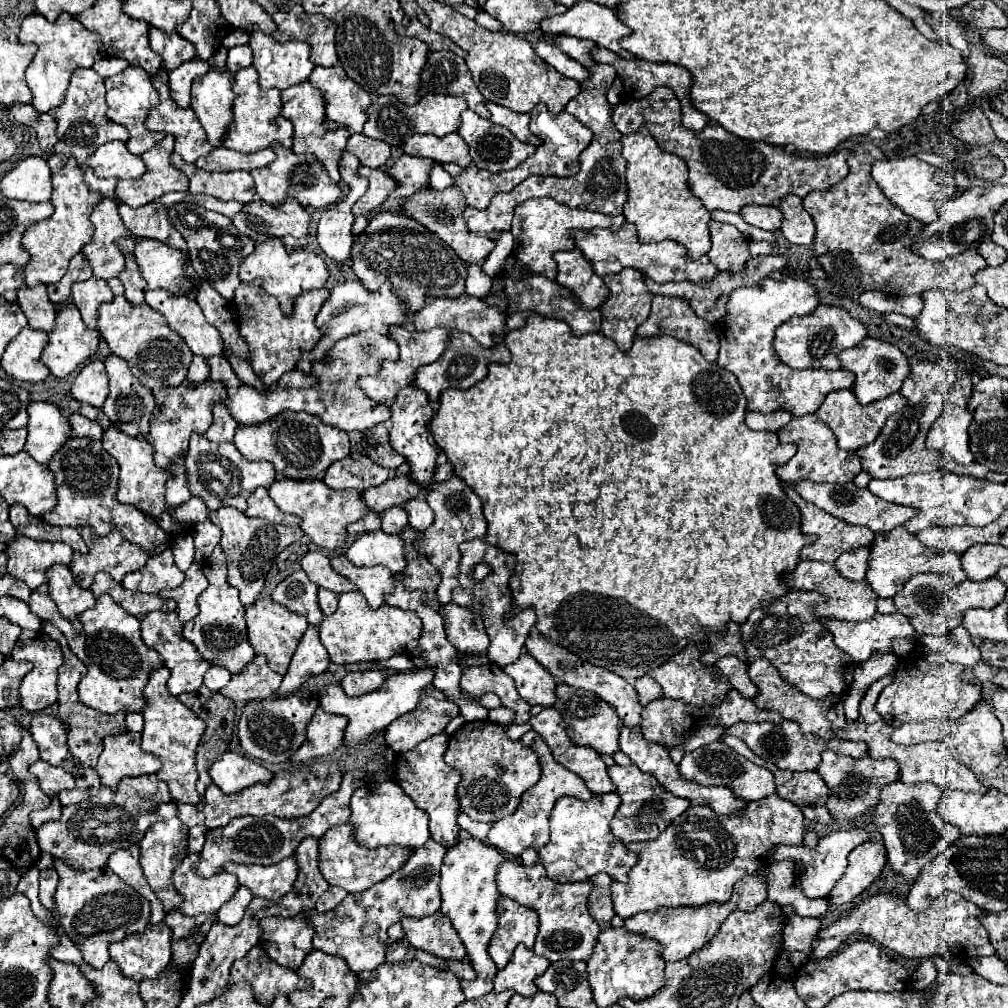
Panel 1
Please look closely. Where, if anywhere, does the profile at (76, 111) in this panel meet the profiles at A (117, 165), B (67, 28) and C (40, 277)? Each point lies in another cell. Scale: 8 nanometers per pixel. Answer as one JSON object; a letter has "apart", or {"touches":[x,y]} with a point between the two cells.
{"A":{"touches":[101,145]},"B":{"touches":[68,85]},"C":{"touches":[75,161]}}

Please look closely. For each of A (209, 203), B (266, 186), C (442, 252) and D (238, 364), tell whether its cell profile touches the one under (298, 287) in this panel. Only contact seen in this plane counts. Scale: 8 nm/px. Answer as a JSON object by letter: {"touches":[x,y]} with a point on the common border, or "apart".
{"A":"apart","B":"apart","C":"apart","D":"apart"}

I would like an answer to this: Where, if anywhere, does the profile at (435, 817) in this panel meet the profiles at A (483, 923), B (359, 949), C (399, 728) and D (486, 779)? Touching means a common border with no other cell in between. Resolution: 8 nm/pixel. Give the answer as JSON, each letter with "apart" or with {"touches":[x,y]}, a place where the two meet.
{"A":{"touches":[456,843]},"B":{"touches":[438,842]},"C":{"touches":[420,743]},"D":{"touches":[457,769]}}

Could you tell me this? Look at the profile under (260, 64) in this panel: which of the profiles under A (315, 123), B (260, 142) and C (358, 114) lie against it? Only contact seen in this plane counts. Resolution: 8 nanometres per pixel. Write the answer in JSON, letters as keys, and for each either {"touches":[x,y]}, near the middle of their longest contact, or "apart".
{"A":{"touches":[294,85]},"B":{"touches":[259,82]},"C":{"touches":[310,73]}}

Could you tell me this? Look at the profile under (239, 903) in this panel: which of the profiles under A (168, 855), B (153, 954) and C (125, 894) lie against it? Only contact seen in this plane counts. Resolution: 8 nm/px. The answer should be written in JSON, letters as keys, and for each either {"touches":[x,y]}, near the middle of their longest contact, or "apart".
{"A":"apart","B":"apart","C":"apart"}

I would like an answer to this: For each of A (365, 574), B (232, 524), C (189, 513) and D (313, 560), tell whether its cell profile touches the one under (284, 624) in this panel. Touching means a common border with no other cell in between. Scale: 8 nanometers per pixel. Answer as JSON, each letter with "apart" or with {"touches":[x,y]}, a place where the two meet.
{"A":"apart","B":{"touches":[252,603]},"C":"apart","D":"apart"}

